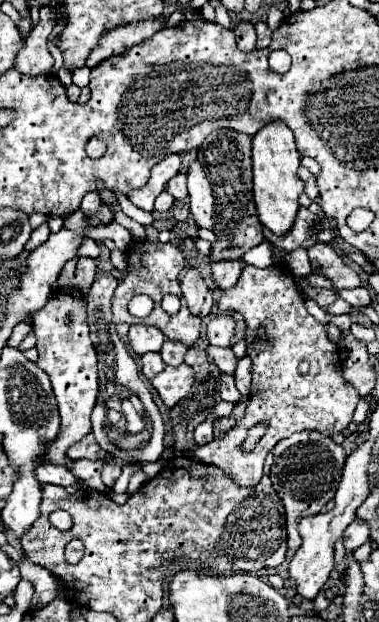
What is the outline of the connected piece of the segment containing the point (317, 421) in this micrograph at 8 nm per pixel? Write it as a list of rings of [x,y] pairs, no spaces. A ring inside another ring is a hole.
[[[246,265],[242,269],[242,275],[238,279],[238,283],[226,291],[220,299],[218,299],[218,309],[220,311],[228,311],[234,309],[238,311],[244,321],[246,321],[246,343],[248,343],[248,355],[252,357],[252,389],[250,389],[250,399],[248,399],[248,407],[246,407],[246,415],[242,417],[242,421],[238,421],[222,439],[214,439],[208,445],[202,447],[192,447],[188,451],[190,457],[200,459],[202,463],[210,463],[220,467],[228,479],[232,479],[238,485],[244,487],[254,487],[260,477],[262,477],[262,465],[266,459],[266,453],[284,437],[290,437],[296,431],[306,431],[306,429],[316,429],[324,435],[330,433],[340,433],[348,427],[348,423],[352,421],[352,413],[356,409],[356,403],[360,399],[358,391],[352,389],[344,379],[342,379],[342,361],[340,361],[340,353],[338,353],[338,345],[332,343],[326,337],[326,325],[318,323],[304,307],[304,297],[294,281],[294,275],[290,275],[290,271],[282,265],[270,265],[266,269],[258,269],[254,265]],[[300,361],[308,361],[310,363],[310,373],[306,375],[298,375],[298,365]],[[258,423],[266,423],[266,433],[260,437],[260,441],[256,443],[256,447],[252,451],[244,451],[244,439],[248,437],[248,431],[252,427],[256,427]]]

